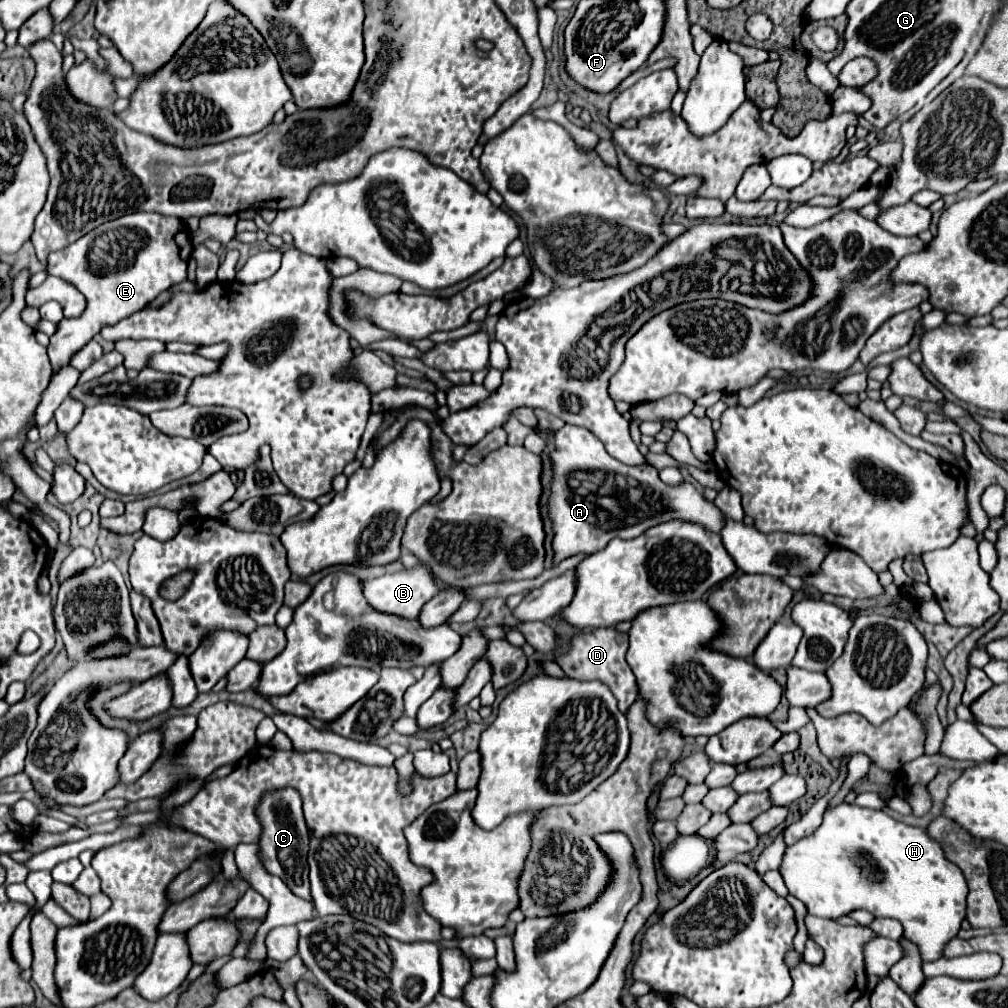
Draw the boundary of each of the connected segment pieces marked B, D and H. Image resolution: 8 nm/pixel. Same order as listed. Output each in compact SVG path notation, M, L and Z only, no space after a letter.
M423 562L413 570L401 570L401 572L385 574L381 578L363 582L363 596L369 602L369 606L373 606L377 612L395 614L395 616L401 616L401 618L407 618L407 620L417 618L421 606L429 598L433 598L435 594L437 594L437 586L435 586L435 582L431 578L429 566L425 566Z
M599 628L589 634L579 634L577 638L573 638L573 646L557 658L557 664L565 670L569 678L605 682L613 692L613 696L617 698L617 708L625 714L627 708L635 702L635 696L639 692L637 680L625 660L627 648L629 648L627 634L621 634L615 628Z
M841 802L827 808L815 834L801 838L797 844L787 848L779 872L783 874L789 894L799 898L811 916L835 920L839 916L847 916L851 910L863 908L877 918L885 916L899 920L903 924L903 936L911 938L919 946L925 962L941 958L943 946L957 936L961 920L965 918L967 884L961 876L961 868L945 860L941 844L937 844L937 840L933 840L925 828L897 822L885 812L861 808L857 804Z

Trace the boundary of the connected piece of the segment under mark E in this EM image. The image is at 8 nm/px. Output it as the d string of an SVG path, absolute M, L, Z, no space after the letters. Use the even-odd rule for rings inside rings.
M135 212L129 216L121 216L113 222L105 222L99 228L95 228L93 232L89 232L87 236L69 244L67 248L49 254L47 272L77 286L79 292L85 294L85 298L87 298L85 312L79 318L61 320L57 324L57 332L51 336L47 350L49 350L49 360L53 366L53 372L67 366L73 352L79 352L89 340L93 340L93 336L99 334L99 330L105 324L115 324L115 322L143 310L163 290L187 280L187 260L189 260L191 252L193 252L193 246L189 240L189 232L179 218L161 216L157 212Z

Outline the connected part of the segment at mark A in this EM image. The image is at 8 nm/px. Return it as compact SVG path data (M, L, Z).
M565 424L555 434L555 450L551 452L555 474L549 512L555 524L555 562L567 556L603 550L613 538L635 538L645 530L669 522L687 520L703 524L711 532L721 532L725 514L689 482L667 486L659 480L657 470L649 464L629 466L609 456L599 440L587 428Z

